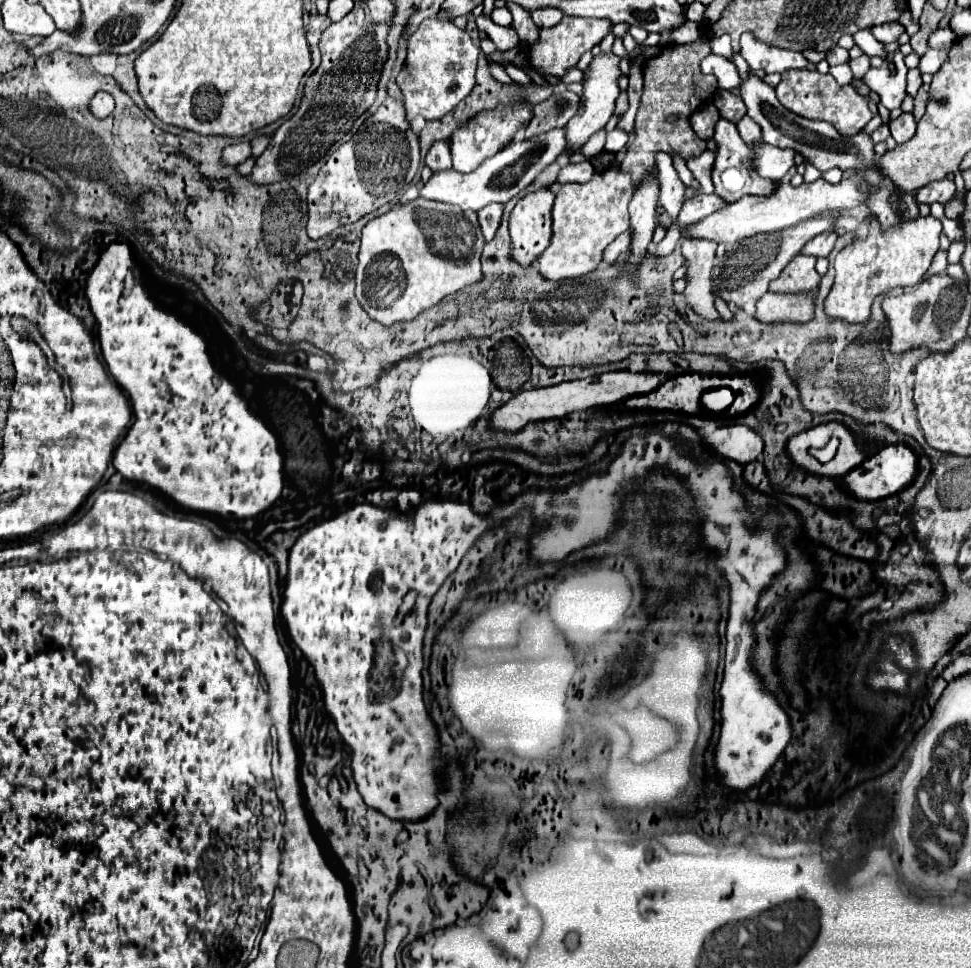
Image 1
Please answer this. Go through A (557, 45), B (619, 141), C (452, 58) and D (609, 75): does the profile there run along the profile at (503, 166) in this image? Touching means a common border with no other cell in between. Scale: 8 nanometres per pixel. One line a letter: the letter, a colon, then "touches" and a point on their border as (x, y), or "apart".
A: apart
B: apart
C: apart
D: touches (566, 139)

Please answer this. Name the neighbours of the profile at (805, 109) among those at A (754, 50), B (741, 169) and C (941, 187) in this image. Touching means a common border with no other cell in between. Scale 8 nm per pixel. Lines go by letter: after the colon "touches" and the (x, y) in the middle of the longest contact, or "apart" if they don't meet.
A: touches (795, 68)
B: apart
C: apart

